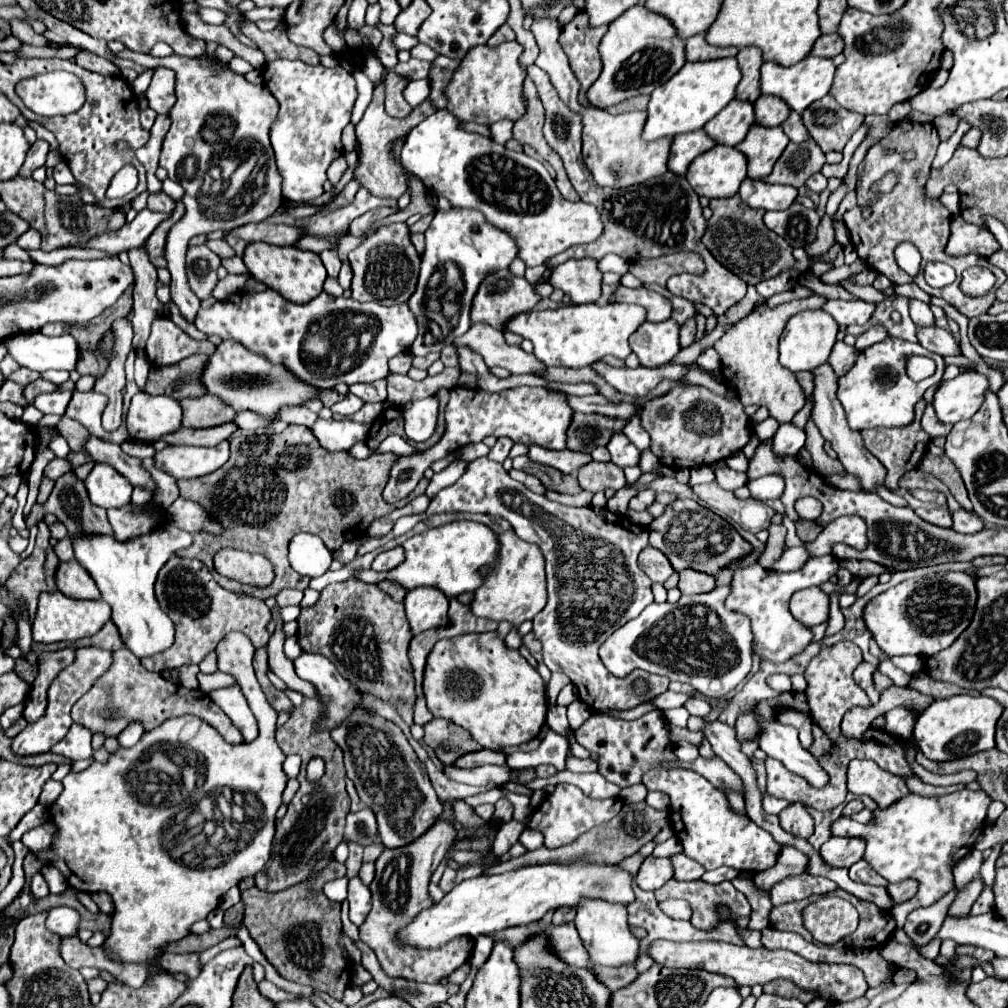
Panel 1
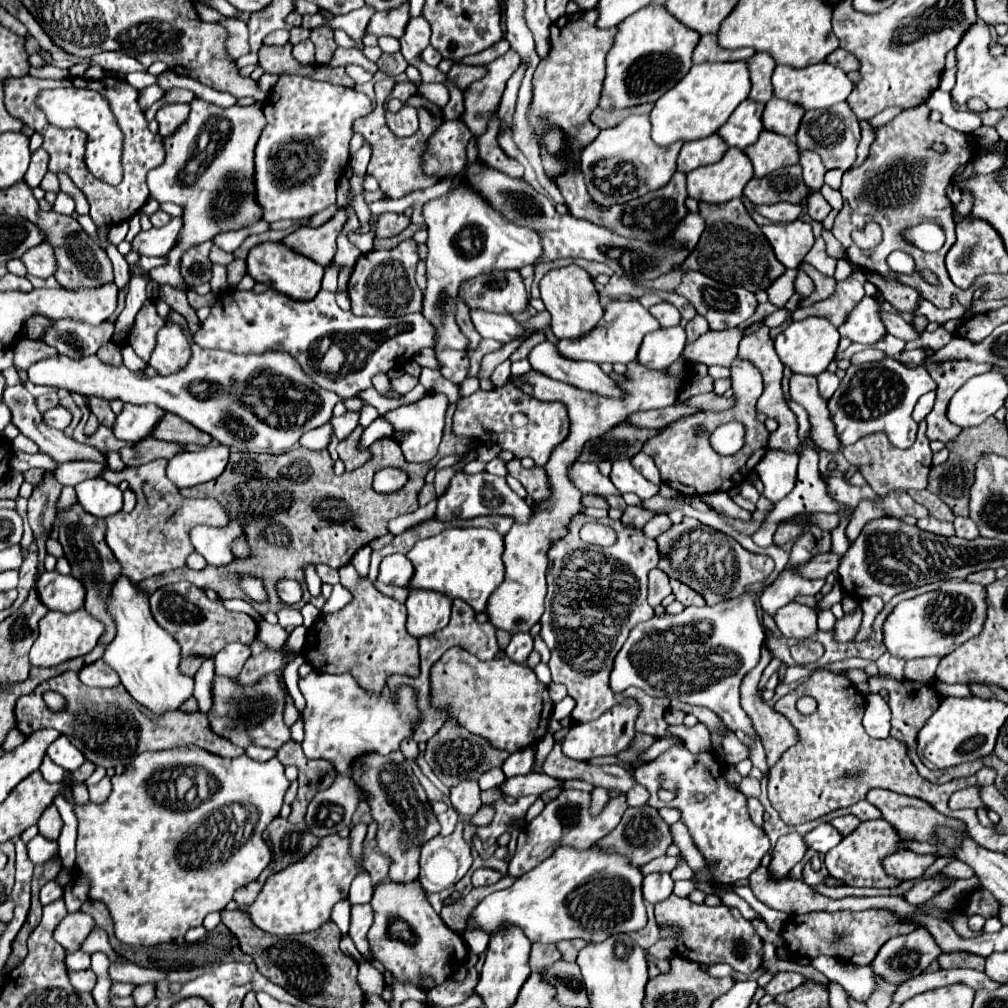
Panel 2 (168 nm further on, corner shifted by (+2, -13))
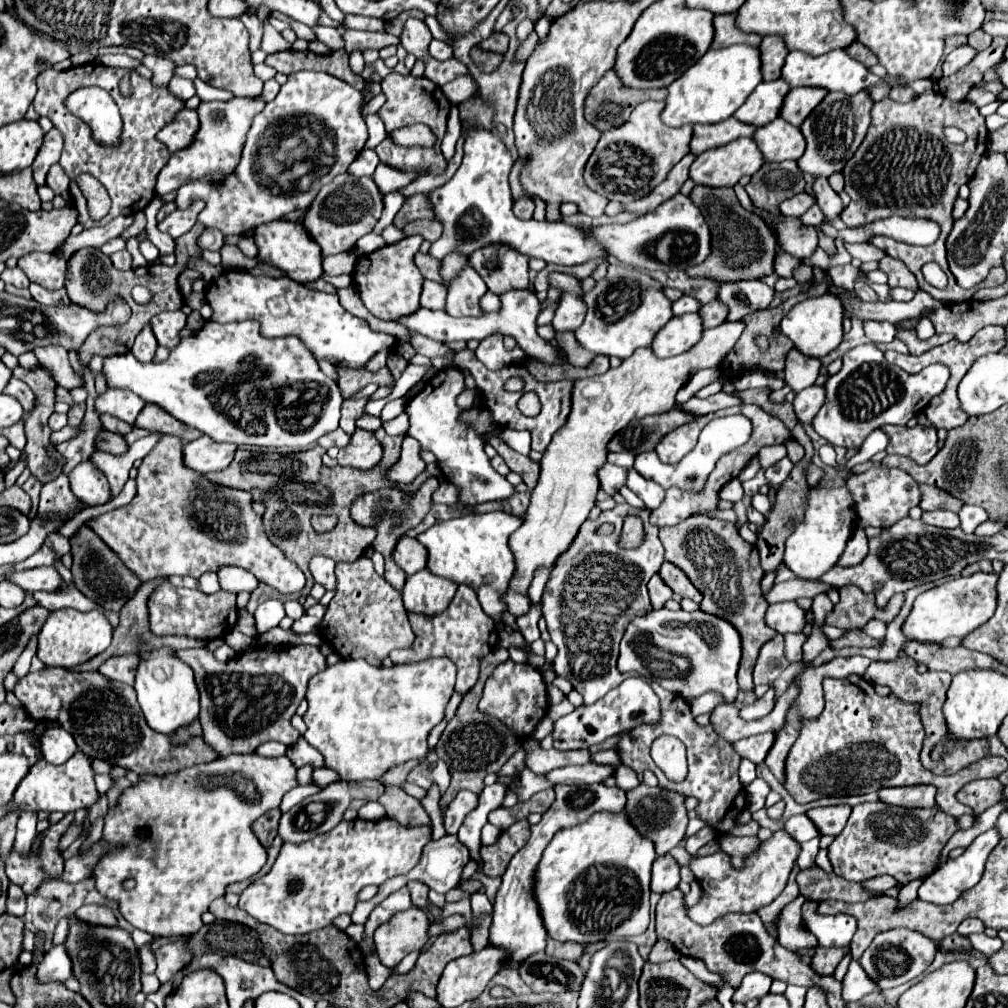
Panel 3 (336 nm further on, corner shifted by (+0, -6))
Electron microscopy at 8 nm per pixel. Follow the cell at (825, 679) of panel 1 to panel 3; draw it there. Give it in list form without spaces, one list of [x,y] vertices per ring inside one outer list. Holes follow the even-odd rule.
[[[851,674],[847,678],[825,678],[825,710],[813,722],[805,722],[787,758],[787,792],[799,802],[807,804],[823,796],[853,796],[877,792],[885,786],[917,786],[933,784],[937,788],[937,804],[953,816],[973,814],[963,806],[955,794],[971,780],[995,778],[1007,770],[1007,760],[1001,756],[985,756],[953,776],[937,776],[923,768],[919,760],[923,744],[923,724],[919,706],[903,702],[893,694],[883,698],[875,694],[873,684],[863,676]]]

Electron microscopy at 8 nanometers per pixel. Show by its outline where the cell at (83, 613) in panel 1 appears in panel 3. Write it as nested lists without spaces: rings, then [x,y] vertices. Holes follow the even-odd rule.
[[[63,608],[55,610],[49,614],[47,622],[43,624],[39,632],[39,648],[37,648],[37,658],[45,666],[61,666],[61,668],[73,668],[77,664],[83,664],[91,660],[93,656],[101,654],[103,650],[109,648],[111,644],[111,624],[107,618],[93,610],[93,612],[79,612],[73,608]]]

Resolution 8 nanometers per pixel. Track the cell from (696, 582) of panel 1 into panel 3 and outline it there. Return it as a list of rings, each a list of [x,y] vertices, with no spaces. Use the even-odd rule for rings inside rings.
[[[663,562],[657,574],[661,576],[661,580],[663,580],[675,594],[679,594],[679,596],[683,596],[683,598],[689,598],[689,600],[693,600],[693,602],[697,602],[697,604],[701,602],[699,590],[697,590],[697,588],[689,582],[689,578],[687,578],[677,566],[673,566],[671,562]]]

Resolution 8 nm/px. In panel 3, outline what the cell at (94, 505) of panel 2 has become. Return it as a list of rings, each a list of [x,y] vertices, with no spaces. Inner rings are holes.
[[[91,460],[79,462],[69,472],[69,484],[71,484],[71,492],[77,496],[77,500],[81,500],[89,506],[105,504],[111,498],[109,482],[107,482],[105,474]]]

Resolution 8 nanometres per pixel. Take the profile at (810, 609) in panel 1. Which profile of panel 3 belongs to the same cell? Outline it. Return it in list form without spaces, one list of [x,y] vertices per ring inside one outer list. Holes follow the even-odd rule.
[[[777,602],[765,612],[765,624],[779,634],[801,632],[805,626],[805,610],[797,602]]]

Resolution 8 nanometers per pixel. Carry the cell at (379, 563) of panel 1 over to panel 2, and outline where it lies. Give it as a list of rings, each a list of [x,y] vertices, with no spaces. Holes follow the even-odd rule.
[[[395,553],[395,555],[389,555],[389,557],[385,557],[385,559],[381,561],[377,581],[405,587],[407,581],[411,579],[411,575],[413,575],[413,565],[411,565],[411,561],[409,561],[405,555]]]

